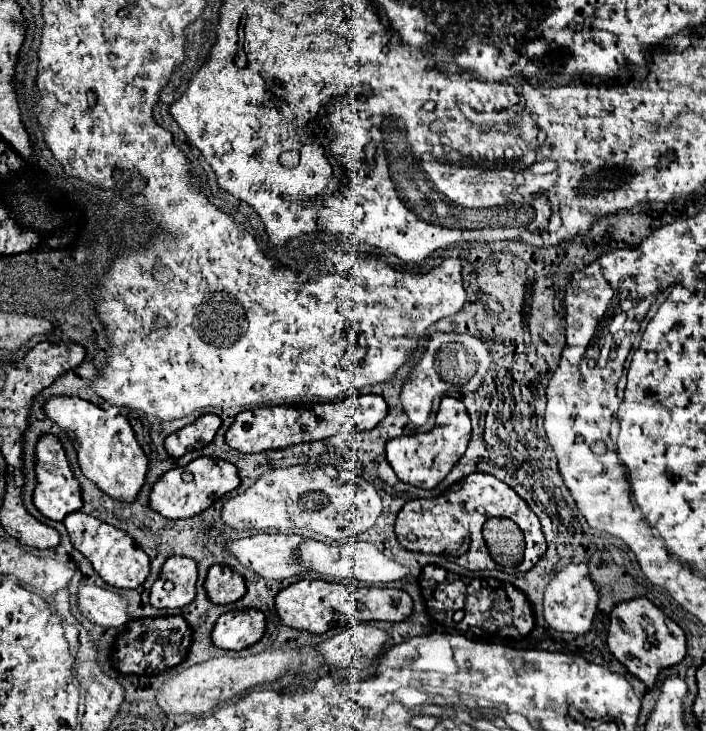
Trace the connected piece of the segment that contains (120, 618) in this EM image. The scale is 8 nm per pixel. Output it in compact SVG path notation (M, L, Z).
M81 585L77 591L77 603L81 615L101 627L125 627L129 623L125 599L109 589Z

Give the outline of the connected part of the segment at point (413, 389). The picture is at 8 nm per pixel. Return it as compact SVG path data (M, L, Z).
M431 333L425 353L411 367L411 373L401 387L403 411L415 425L425 425L435 397L445 397L455 393L463 395L479 389L481 379L489 367L491 367L489 345L483 343L481 339L459 333Z

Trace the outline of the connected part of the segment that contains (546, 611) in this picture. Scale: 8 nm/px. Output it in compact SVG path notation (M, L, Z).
M571 563L549 581L545 589L545 599L543 599L543 617L547 625L555 631L585 635L591 629L593 617L597 613L597 599L599 599L599 593L595 583L589 579L587 565Z

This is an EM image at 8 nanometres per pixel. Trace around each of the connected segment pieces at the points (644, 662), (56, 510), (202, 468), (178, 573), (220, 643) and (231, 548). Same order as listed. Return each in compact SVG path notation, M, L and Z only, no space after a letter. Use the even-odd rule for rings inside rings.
M635 597L631 601L623 601L613 607L609 617L607 631L609 651L629 669L631 675L639 677L647 687L653 687L661 669L677 665L685 657L685 633L683 629L665 613L655 607L647 597ZM627 655L635 655L635 659L627 659Z
M43 435L37 441L35 447L35 477L37 477L37 487L33 491L33 503L35 507L53 521L63 521L69 513L75 513L81 509L81 489L77 479L73 477L65 451L61 447L61 441L55 435Z
M199 457L187 463L185 467L177 467L161 475L161 479L151 489L149 507L167 519L185 519L199 515L217 499L221 499L223 495L231 493L237 487L239 487L239 475L231 463L213 457Z
M169 557L151 587L153 607L185 607L195 599L197 565L189 557Z
M233 609L223 613L213 631L211 643L225 651L241 651L257 643L265 633L265 615L253 609Z
M253 535L247 539L227 543L227 551L241 565L265 579L285 579L305 573L297 563L297 547L305 541L301 535Z

